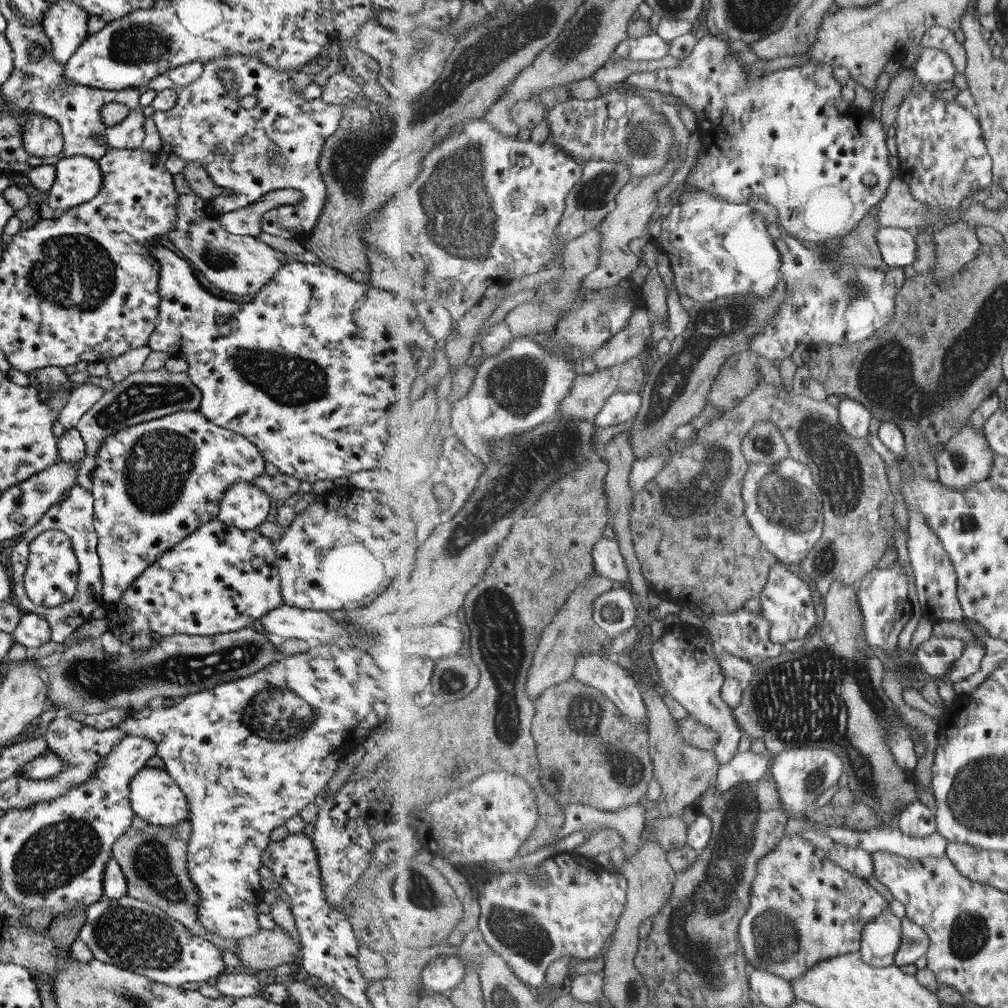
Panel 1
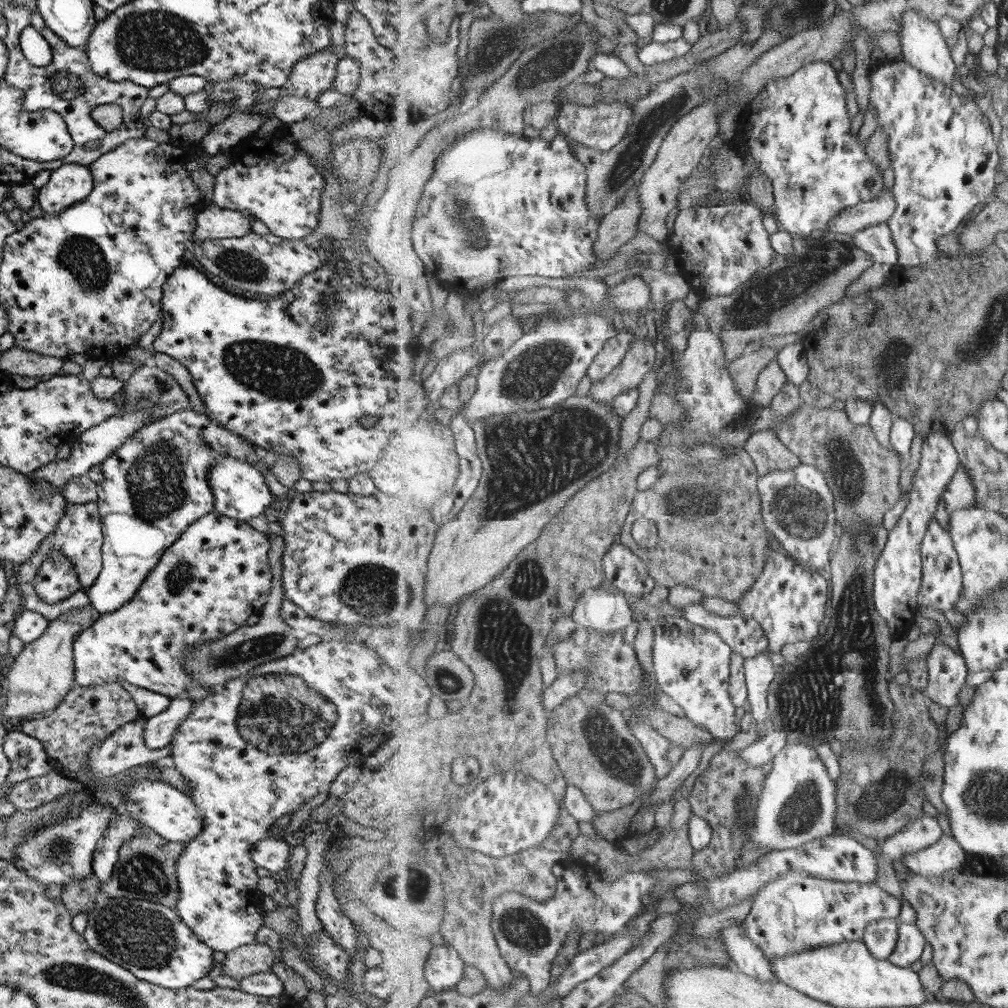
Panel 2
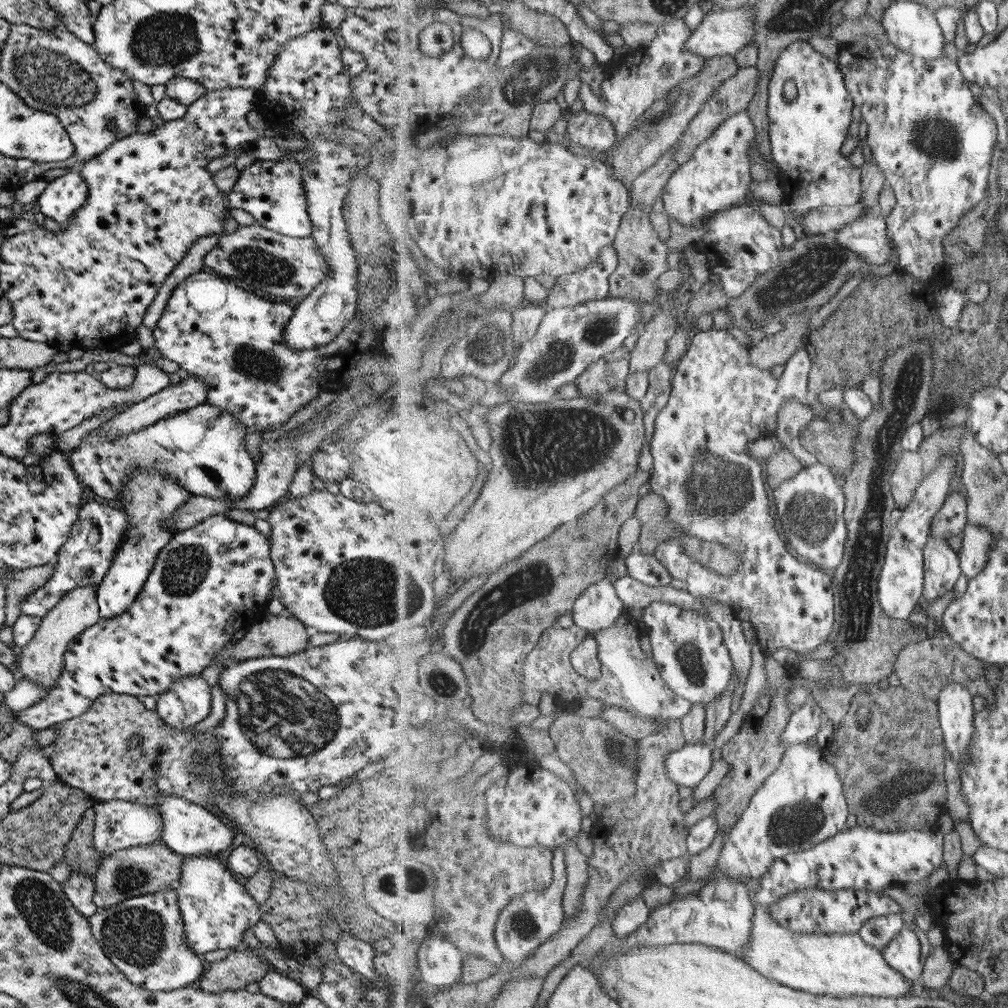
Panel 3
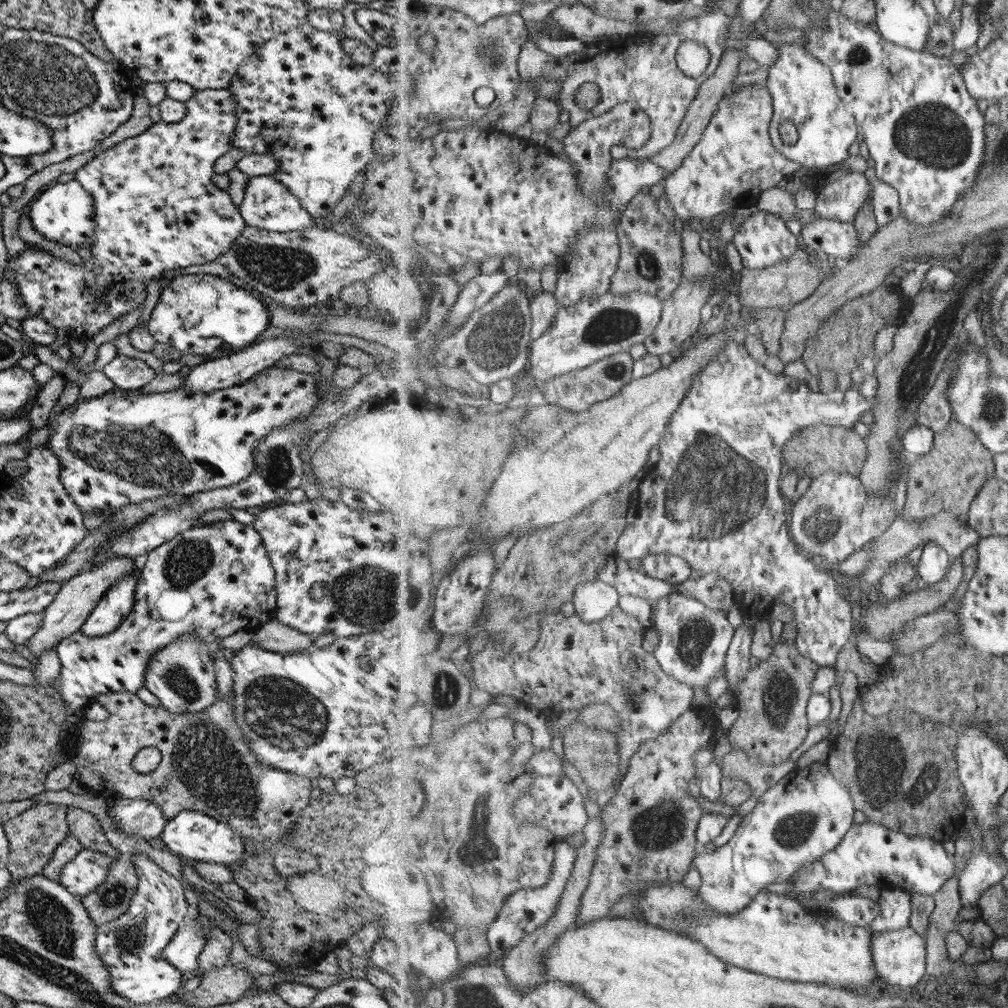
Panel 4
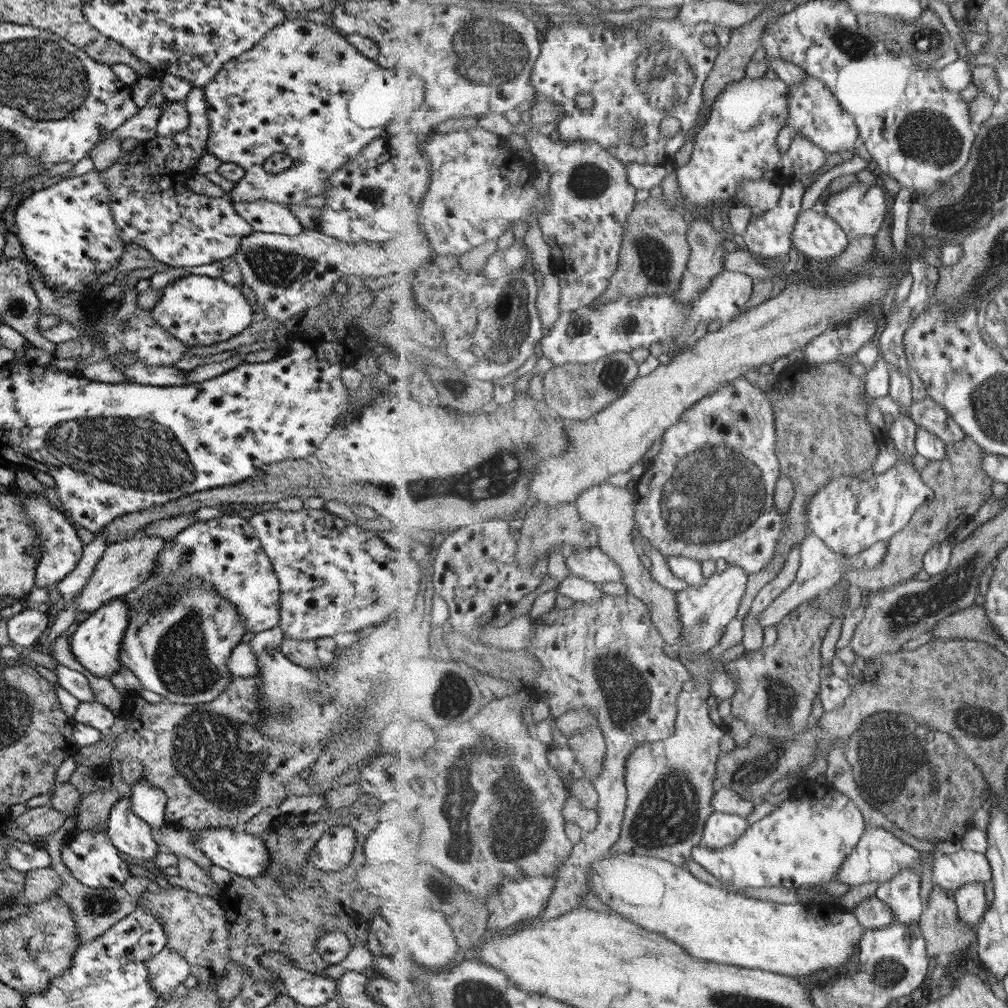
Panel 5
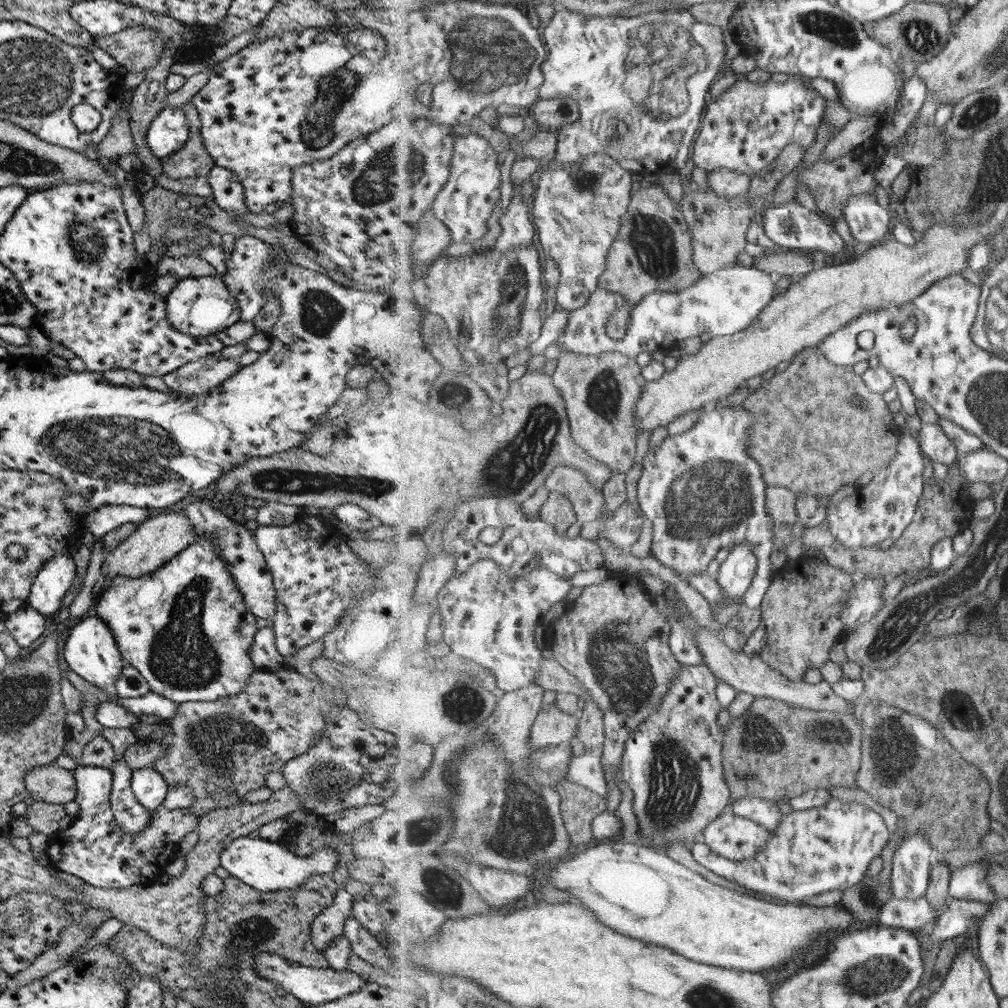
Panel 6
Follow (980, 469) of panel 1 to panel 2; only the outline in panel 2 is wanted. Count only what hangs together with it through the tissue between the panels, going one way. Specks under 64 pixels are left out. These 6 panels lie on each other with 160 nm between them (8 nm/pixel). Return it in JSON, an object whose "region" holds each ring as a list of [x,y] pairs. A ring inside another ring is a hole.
{"region":[[[961,464],[956,476],[949,483],[948,490],[944,494],[944,502],[948,514],[958,510],[965,510],[976,504],[976,488],[973,484],[970,472]]]}

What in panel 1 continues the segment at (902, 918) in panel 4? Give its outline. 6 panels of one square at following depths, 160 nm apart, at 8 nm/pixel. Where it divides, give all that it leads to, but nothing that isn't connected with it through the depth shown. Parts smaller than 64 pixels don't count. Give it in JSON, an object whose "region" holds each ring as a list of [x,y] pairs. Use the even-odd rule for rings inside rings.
{"region":[[[889,908],[865,925],[860,951],[870,965],[893,965],[901,946],[902,918],[897,918]]]}

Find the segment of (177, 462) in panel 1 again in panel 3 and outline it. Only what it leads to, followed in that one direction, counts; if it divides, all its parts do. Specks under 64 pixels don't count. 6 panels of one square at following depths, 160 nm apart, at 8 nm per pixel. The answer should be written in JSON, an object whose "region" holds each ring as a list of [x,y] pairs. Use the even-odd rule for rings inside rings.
{"region":[[[133,467],[133,472],[134,474],[130,476],[126,486],[122,488],[122,492],[118,494],[118,498],[115,498],[124,502],[119,510],[128,516],[130,526],[126,528],[124,540],[120,542],[115,556],[110,562],[112,565],[103,575],[101,582],[96,585],[95,602],[98,607],[99,619],[111,619],[126,612],[141,590],[157,553],[168,540],[173,538],[173,532],[177,532],[177,530],[172,530],[172,526],[165,527],[164,522],[175,509],[193,496],[166,474],[147,473],[147,471],[139,471],[137,467]]]}

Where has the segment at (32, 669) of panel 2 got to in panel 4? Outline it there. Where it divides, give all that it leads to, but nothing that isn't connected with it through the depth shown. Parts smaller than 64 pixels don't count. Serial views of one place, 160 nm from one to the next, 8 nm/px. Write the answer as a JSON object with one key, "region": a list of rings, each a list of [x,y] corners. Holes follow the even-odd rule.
{"region":[[[111,557],[64,581],[54,594],[51,604],[43,610],[41,626],[25,644],[32,656],[38,660],[38,656],[44,650],[55,648],[61,637],[79,631],[87,615],[93,611],[108,588],[124,576],[128,576],[133,569],[133,557]]]}

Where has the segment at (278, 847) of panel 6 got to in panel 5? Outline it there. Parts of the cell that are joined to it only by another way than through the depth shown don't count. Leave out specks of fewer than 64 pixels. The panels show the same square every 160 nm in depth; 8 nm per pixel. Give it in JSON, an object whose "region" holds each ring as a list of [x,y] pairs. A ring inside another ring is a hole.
{"region":[[[333,826],[310,848],[309,865],[325,873],[335,873],[351,859],[355,833],[349,827]],[[207,827],[207,829],[195,829],[198,831],[198,838],[195,841],[195,846],[204,854],[205,858],[211,862],[211,865],[219,866],[232,875],[240,877],[257,877],[261,873],[265,873],[267,865],[269,865],[269,853],[263,846],[263,840],[257,836],[244,833],[242,829],[236,831],[230,830],[227,827],[215,828]]]}

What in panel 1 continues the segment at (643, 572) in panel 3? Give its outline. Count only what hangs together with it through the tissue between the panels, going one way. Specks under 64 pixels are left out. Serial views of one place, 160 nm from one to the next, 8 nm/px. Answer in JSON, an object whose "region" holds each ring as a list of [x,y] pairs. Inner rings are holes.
{"region":[[[615,537],[598,540],[592,550],[592,557],[596,562],[598,573],[610,578],[618,585],[629,580],[627,562],[623,558],[619,542]]]}

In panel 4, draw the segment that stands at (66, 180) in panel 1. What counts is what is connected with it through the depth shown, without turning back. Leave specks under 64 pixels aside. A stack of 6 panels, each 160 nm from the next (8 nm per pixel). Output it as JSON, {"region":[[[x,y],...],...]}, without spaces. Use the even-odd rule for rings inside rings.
{"region":[[[75,180],[41,190],[41,193],[28,204],[28,218],[31,226],[47,240],[63,244],[67,248],[90,248],[94,232],[94,204],[92,196]]]}

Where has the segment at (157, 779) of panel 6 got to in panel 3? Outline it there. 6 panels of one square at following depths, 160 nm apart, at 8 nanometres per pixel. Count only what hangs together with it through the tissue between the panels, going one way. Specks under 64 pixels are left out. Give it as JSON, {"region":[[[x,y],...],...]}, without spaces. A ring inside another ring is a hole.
{"region":[[[109,800],[102,803],[95,801],[91,808],[94,811],[93,847],[101,858],[107,859],[123,849],[151,844],[160,839],[161,816],[157,816],[157,812],[149,806]]]}

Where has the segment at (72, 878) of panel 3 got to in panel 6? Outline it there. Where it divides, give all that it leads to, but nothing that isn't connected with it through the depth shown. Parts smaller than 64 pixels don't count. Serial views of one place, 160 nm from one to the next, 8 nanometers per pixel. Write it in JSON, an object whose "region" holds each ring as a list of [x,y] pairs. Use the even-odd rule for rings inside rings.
{"region":[[[79,765],[72,771],[75,781],[75,803],[79,812],[65,830],[51,834],[44,853],[58,873],[70,874],[97,888],[127,888],[147,885],[164,873],[167,862],[175,857],[176,843],[197,828],[196,820],[186,810],[158,807],[151,813],[149,826],[137,836],[120,834],[109,808],[111,771],[108,768]]]}

